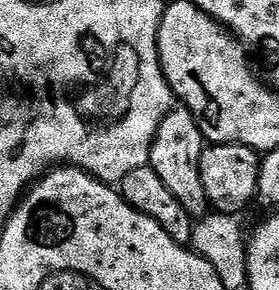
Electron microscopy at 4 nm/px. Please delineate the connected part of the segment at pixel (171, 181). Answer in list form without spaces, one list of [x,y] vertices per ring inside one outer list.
[[[176,105],[162,121],[152,142],[152,152],[148,158],[154,173],[162,177],[162,182],[168,186],[170,193],[174,193],[178,201],[182,201],[182,209],[186,209],[186,213],[190,213],[193,217],[207,216],[210,211],[206,189],[202,189],[202,169],[200,168],[205,146],[204,134],[200,132],[200,126],[196,123],[195,117],[183,105]]]

